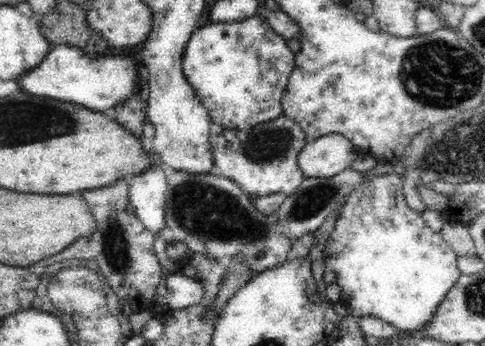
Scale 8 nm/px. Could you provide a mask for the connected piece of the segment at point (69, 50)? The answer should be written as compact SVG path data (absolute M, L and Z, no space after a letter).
M52 45L39 65L17 79L18 89L39 97L69 101L98 112L117 108L129 101L138 89L137 61L127 55L101 55L91 57L85 50L73 45Z

